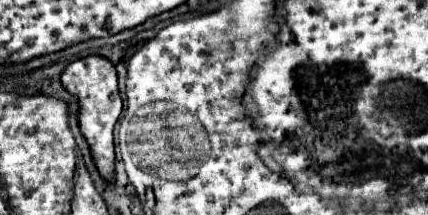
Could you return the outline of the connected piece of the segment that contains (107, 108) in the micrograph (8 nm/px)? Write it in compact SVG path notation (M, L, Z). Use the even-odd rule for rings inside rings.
M90 55L84 59L78 59L70 63L62 71L62 85L78 97L80 101L80 131L86 137L92 157L96 161L98 171L106 179L114 179L114 139L112 139L112 129L122 113L122 99L118 93L118 77L116 77L116 67L112 61L100 55Z

